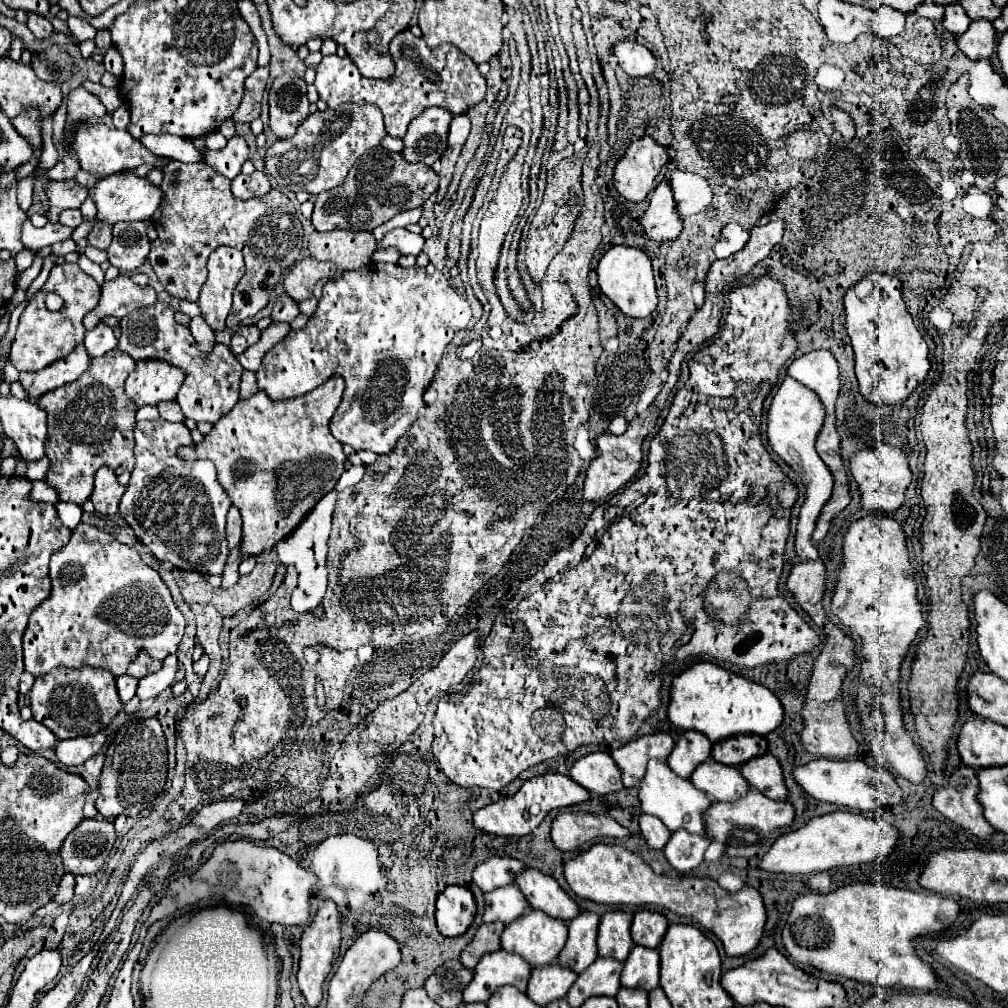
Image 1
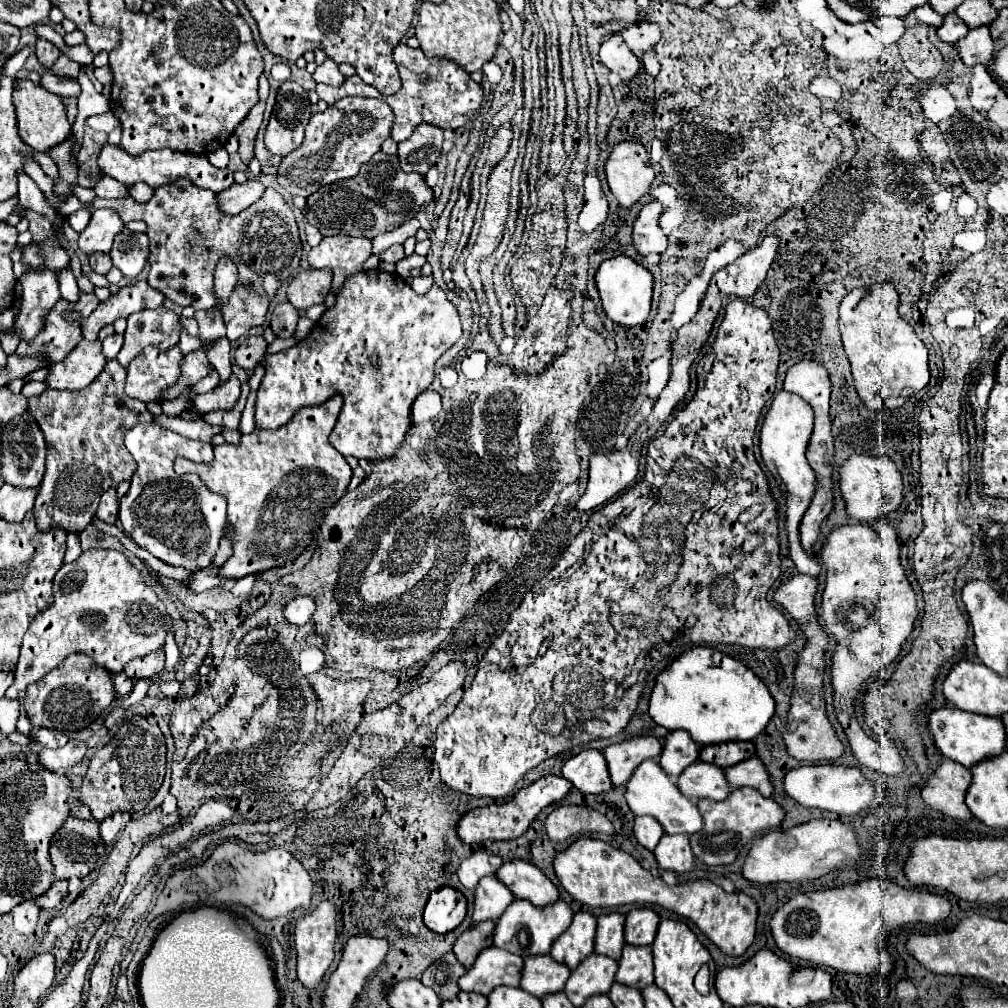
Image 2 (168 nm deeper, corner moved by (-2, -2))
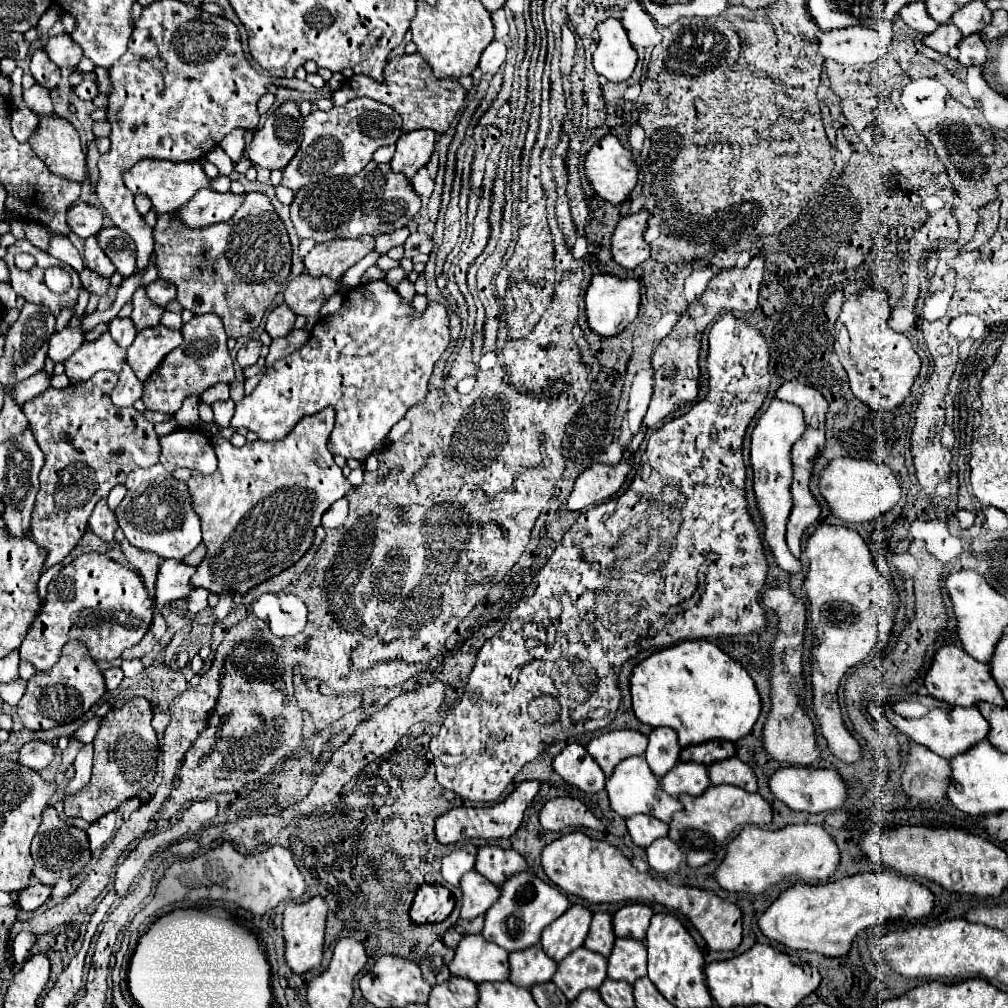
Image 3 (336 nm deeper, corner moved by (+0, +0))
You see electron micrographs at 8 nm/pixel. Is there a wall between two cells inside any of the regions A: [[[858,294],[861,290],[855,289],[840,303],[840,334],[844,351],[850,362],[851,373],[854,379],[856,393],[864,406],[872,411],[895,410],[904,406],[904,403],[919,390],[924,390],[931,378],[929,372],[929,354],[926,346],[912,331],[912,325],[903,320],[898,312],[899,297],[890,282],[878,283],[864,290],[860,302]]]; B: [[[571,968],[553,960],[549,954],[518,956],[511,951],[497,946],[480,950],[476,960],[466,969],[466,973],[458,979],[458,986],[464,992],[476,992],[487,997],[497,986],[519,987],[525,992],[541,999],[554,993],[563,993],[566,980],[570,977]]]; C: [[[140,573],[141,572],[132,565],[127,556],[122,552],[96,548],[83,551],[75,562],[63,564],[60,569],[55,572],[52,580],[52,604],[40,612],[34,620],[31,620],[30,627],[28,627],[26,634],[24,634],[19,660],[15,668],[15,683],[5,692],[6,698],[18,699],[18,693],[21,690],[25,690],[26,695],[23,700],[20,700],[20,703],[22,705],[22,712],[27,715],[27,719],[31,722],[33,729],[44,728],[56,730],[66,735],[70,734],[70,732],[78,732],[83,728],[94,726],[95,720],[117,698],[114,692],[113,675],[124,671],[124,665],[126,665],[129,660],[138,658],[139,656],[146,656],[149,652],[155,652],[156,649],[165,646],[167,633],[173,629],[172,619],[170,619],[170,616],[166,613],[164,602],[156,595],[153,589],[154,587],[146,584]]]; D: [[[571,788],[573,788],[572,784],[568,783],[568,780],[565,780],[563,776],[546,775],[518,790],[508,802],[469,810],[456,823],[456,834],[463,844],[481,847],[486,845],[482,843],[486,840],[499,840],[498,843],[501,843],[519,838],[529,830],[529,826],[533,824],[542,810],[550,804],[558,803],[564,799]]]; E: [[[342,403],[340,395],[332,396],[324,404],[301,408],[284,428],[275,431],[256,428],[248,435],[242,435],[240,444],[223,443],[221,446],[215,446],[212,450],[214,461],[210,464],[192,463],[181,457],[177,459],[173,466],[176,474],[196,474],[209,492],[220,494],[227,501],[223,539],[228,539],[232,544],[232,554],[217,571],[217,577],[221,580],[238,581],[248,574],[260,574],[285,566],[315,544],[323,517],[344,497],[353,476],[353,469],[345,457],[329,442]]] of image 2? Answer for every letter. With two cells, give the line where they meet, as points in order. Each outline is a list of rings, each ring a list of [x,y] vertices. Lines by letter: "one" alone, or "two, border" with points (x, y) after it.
A: one
B: two, border (523, 957), (521, 972), (519, 986)
C: two, border (113, 674), (85, 653), (73, 652), (32, 683), (25, 691)
D: one
E: one

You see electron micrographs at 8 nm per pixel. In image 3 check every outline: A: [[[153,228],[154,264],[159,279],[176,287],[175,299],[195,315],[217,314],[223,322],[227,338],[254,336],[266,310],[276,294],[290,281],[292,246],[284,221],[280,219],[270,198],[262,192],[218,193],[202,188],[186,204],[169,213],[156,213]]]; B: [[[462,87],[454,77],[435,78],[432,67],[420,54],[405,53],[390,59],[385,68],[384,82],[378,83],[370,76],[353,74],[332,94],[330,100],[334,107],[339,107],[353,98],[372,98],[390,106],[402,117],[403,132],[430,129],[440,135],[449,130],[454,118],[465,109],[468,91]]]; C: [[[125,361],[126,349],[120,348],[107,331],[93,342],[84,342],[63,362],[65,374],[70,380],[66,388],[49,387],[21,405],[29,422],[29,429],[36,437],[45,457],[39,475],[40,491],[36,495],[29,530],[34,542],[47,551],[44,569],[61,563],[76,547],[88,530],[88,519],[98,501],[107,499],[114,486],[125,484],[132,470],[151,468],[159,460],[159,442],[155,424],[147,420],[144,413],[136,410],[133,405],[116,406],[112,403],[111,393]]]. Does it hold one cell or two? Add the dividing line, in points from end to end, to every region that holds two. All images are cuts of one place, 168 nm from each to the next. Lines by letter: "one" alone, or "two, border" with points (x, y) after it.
A: two, border (246, 194), (226, 221), (191, 226), (178, 216), (177, 211)
B: one
C: two, border (118, 373), (109, 369), (101, 369), (84, 381), (70, 384)

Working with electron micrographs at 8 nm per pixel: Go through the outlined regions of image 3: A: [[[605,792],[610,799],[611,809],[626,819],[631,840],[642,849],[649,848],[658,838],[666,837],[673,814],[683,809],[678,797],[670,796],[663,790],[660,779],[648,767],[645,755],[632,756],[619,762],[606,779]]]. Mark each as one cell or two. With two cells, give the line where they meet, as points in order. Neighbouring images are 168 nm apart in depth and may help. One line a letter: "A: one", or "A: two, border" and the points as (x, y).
A: two, border (626, 819), (634, 814), (647, 814), (657, 817), (667, 824)

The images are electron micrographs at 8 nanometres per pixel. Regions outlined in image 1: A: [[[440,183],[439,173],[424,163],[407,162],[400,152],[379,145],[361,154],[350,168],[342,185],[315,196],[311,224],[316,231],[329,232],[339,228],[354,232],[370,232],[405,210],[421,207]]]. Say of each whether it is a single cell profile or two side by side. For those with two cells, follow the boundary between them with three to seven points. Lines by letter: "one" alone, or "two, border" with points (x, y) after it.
A: one

